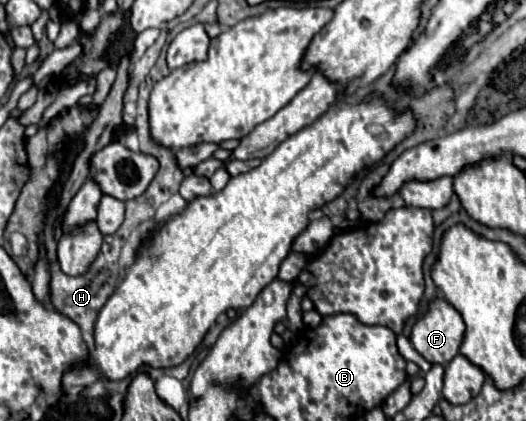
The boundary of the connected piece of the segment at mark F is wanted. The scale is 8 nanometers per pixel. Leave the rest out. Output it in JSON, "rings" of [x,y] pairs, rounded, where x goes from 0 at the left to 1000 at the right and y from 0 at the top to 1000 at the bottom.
{"rings":[[[821,715],[817,739],[783,777],[779,810],[787,829],[821,867],[852,867],[878,819],[886,772],[875,743],[840,715]]]}

